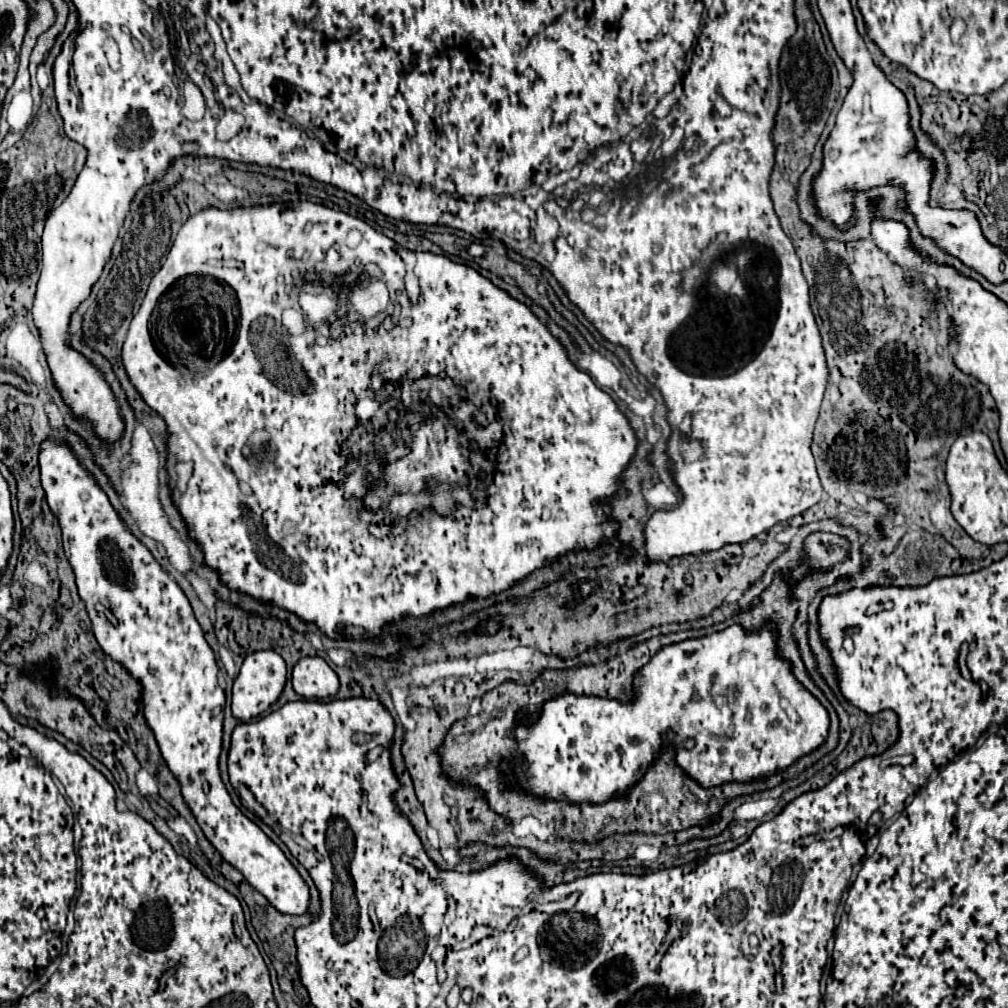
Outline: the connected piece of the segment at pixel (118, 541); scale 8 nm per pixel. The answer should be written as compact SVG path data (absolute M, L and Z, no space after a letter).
M45 439L41 443L41 451L39 451L39 467L41 467L41 483L43 483L43 489L45 489L45 495L47 495L47 503L51 507L51 511L55 513L55 517L59 519L59 525L61 525L61 533L63 533L63 549L65 549L65 557L69 559L71 567L73 567L73 573L75 573L75 581L77 581L77 589L79 589L79 597L83 599L85 607L87 607L87 613L89 613L89 619L91 619L91 631L97 639L97 643L101 645L101 649L115 661L119 661L141 685L143 685L143 695L141 695L141 705L143 705L143 715L147 719L147 725L153 729L155 733L155 739L161 747L161 755L167 763L167 767L171 769L171 773L179 779L181 783L181 795L185 799L185 803L189 805L189 809L193 811L195 819L199 821L199 827L203 829L205 837L211 841L211 845L221 853L221 857L231 863L235 869L239 869L243 873L243 877L261 893L269 899L269 903L281 911L281 913L289 913L289 915L305 915L307 909L309 909L309 887L307 883L301 879L301 875L297 873L297 869L291 865L291 861L285 857L285 853L255 825L251 823L237 807L235 803L231 801L231 795L227 793L223 781L221 781L221 773L219 773L219 753L221 753L221 735L223 735L223 707L225 707L225 691L219 687L219 681L217 681L217 673L219 673L219 667L216 664L215 656L212 649L209 647L205 640L204 633L191 611L191 605L183 591L179 589L179 585L173 581L173 579L167 579L167 573L161 569L161 565L155 561L155 557L151 555L151 551L127 529L127 525L123 523L123 519L119 517L119 513L113 509L113 505L109 503L109 497L103 493L103 489L99 487L99 483L95 481L95 477L83 467L81 459L75 455L75 451L71 449L71 445L67 441L59 441L59 439Z

